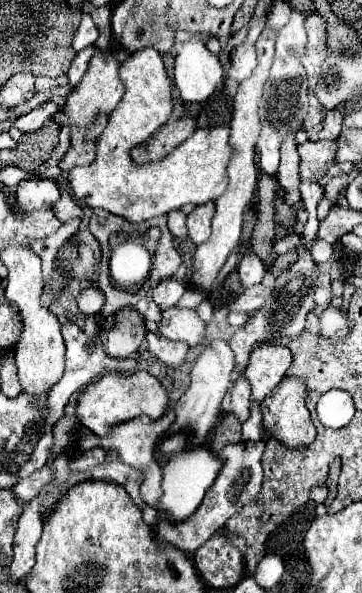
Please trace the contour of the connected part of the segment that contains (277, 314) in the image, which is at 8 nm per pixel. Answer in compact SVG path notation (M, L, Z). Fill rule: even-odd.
M305 251L299 255L299 259L277 277L275 281L275 291L271 295L271 299L259 309L257 315L253 315L243 327L239 327L229 345L235 353L235 361L237 361L237 371L243 371L247 367L249 361L249 353L255 349L257 343L263 341L271 341L271 339L281 339L281 337L297 337L303 331L305 325L305 317L309 311L313 311L315 301L313 301L313 289L315 289L315 279L317 279L317 271L315 271L315 263L311 259L311 255Z

